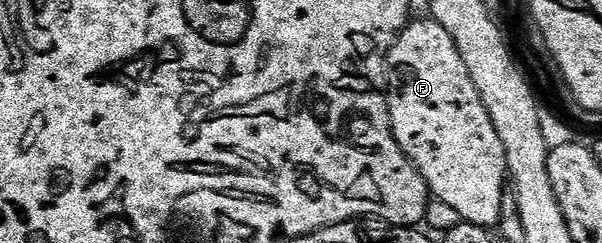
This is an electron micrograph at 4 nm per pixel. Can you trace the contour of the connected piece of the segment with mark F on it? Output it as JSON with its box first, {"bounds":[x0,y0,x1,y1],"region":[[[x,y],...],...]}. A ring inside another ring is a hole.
{"bounds":[386,19,508,227],"region":[[[433,19],[425,20],[411,20],[406,28],[395,37],[394,44],[389,46],[386,55],[386,92],[390,103],[390,126],[394,132],[394,138],[398,146],[404,151],[404,155],[420,171],[420,175],[426,181],[431,194],[437,200],[448,203],[461,220],[487,227],[497,226],[501,219],[501,195],[508,185],[504,143],[500,143],[500,135],[496,135],[496,127],[492,127],[492,119],[488,119],[488,111],[480,99],[480,91],[476,91],[476,83],[472,83],[472,75],[468,75],[468,67],[464,67],[464,59],[460,59],[460,51],[456,51],[456,43],[452,43],[452,35],[448,35],[448,31],[444,31],[444,27],[440,27],[440,23],[436,23]]]}

